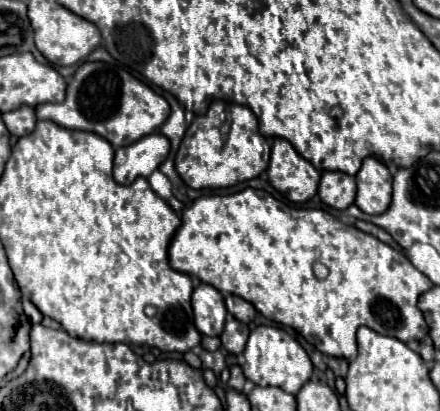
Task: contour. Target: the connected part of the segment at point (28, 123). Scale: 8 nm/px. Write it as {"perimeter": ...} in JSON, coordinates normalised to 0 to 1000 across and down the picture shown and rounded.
{"perimeter":[[[48,258],[30,273],[16,273],[7,277],[7,292],[11,292],[11,307],[25,326],[34,331],[57,331],[57,326],[70,326],[70,316],[80,316],[80,302],[84,302],[84,287],[80,287],[80,273],[75,263],[66,258]]]}

